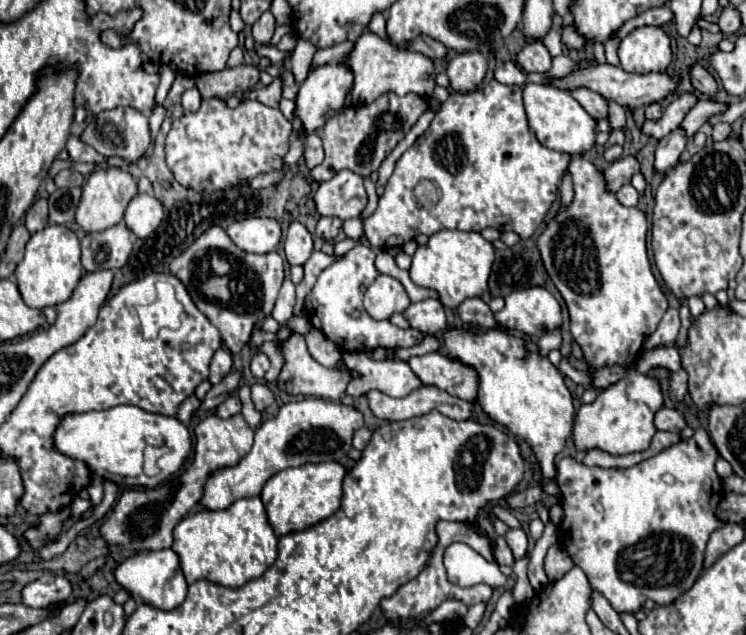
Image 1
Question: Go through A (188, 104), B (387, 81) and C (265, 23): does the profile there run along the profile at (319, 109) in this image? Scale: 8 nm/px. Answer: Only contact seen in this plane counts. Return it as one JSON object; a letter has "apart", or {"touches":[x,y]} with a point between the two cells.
{"A":"apart","B":{"touches":[351,73]},"C":"apart"}

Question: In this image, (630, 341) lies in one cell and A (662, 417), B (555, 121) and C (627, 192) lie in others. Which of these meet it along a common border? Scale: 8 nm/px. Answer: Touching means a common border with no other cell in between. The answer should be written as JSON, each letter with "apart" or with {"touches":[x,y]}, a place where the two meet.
{"A":"apart","B":{"touches":[578,152]},"C":{"touches":[623,204]}}

